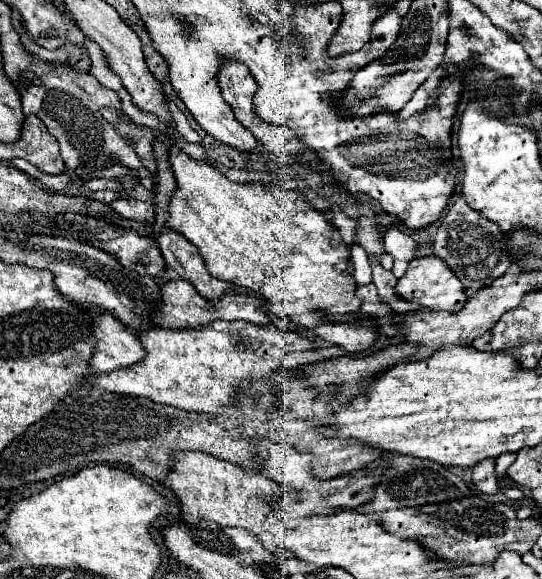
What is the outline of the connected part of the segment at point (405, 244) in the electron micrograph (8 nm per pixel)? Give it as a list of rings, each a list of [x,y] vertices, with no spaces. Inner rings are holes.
[[[395,226],[387,230],[387,254],[393,256],[393,274],[397,278],[401,278],[409,266],[409,262],[415,258],[415,242],[411,236],[403,234],[401,230],[397,230]]]

